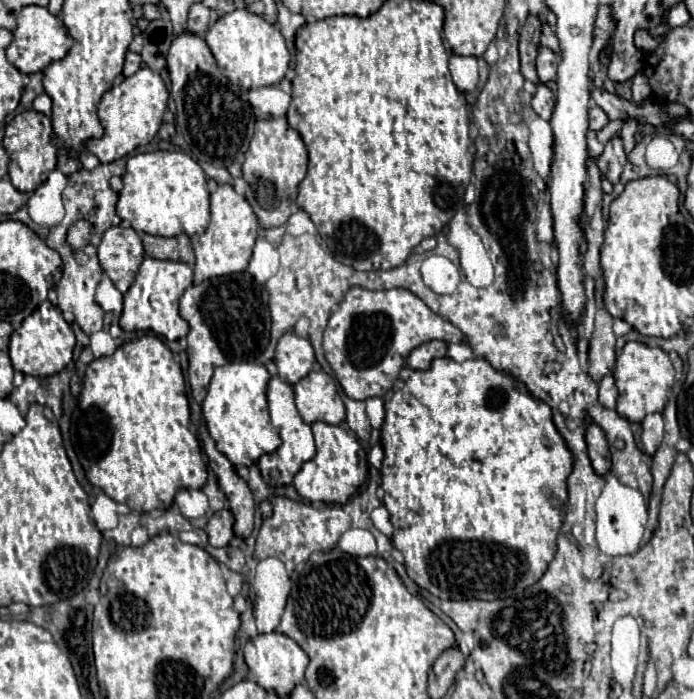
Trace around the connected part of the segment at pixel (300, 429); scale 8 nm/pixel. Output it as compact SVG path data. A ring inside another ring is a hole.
M273 376L269 380L267 386L267 402L269 402L269 412L271 412L271 422L273 426L279 430L283 444L269 454L263 454L257 460L257 466L265 478L265 482L269 482L271 486L281 486L281 484L291 484L293 476L297 474L297 470L301 468L303 462L311 460L315 456L315 444L313 444L313 434L311 434L311 426L303 422L303 418L299 416L295 402L293 402L293 386L289 382L283 382L279 376Z

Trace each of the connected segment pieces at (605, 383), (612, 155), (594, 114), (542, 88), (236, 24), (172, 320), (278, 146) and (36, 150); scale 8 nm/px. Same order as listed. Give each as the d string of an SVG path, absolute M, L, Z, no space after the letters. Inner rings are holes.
M605 376L599 382L599 402L605 408L615 408L615 404L617 404L617 388L615 388L615 382L613 382L613 376Z
M615 134L611 138L611 142L605 144L603 154L597 160L597 166L601 170L603 176L607 176L613 184L617 184L621 170L625 166L625 152L623 152L623 140L619 138L619 134Z
M593 106L593 108L589 108L589 128L591 130L595 130L595 132L599 132L603 126L607 126L609 124L609 118L607 118L607 114L599 108L599 106Z
M537 84L537 94L533 96L533 110L543 118L543 120L551 120L551 112L555 108L555 92L551 88L547 88L545 84Z
M233 10L221 16L205 36L219 70L241 88L261 88L283 80L291 56L279 28L249 10Z
M145 258L133 286L125 292L125 306L123 306L123 316L119 320L121 328L127 332L133 330L145 330L145 332L155 332L157 336L165 340L179 340L187 336L189 324L187 320L179 314L179 298L193 284L193 270L185 262L173 262L173 260L155 260L155 258Z
M287 118L257 120L243 162L243 178L247 182L245 196L253 206L261 228L283 226L289 220L289 216L299 210L295 198L297 186L305 178L305 172L307 172L307 148L299 132L289 128Z
M35 110L21 112L7 124L3 148L11 158L9 178L19 192L33 192L47 180L49 172L57 166L57 146L59 144L57 144L53 126L51 126L51 118L47 118Z

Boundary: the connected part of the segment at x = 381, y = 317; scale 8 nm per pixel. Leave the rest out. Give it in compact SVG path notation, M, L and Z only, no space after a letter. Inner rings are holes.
M351 288L325 328L323 350L337 382L353 400L385 396L413 348L429 340L463 342L463 334L451 322L427 308L427 304L405 288L365 290Z

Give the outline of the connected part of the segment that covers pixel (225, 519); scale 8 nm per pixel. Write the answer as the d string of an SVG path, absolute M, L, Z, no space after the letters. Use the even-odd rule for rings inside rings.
M231 510L215 512L205 526L205 532L209 534L209 544L217 546L217 548L227 546L229 540L233 538L233 522L235 522L235 518L233 518Z

